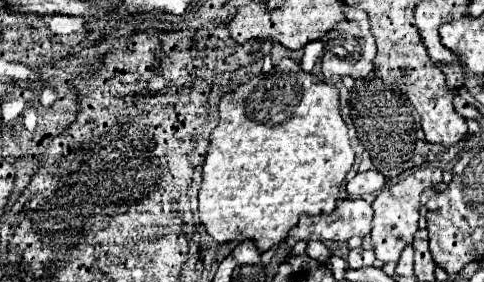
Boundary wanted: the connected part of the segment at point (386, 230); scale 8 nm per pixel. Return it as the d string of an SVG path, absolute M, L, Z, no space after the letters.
M426 165L426 167L416 167L414 171L410 171L410 175L402 181L398 181L396 185L392 185L390 189L384 189L372 203L374 209L374 219L372 219L372 241L374 241L374 253L376 259L382 263L390 263L390 261L398 261L400 253L404 251L404 247L412 245L414 241L414 233L418 231L418 219L420 219L420 193L428 187L434 187L442 183L442 169Z

